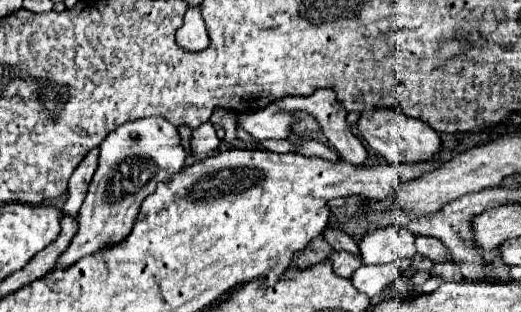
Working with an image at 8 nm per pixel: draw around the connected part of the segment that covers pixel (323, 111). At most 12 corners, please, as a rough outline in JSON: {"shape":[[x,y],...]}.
{"shape":[[332,88],[282,98],[286,110],[312,112],[340,158],[364,164],[366,148],[346,122]]}

